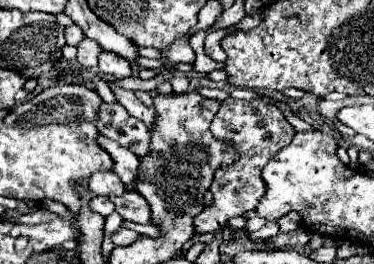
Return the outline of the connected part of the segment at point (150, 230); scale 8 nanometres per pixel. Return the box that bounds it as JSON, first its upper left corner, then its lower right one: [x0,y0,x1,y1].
[121,221,161,238]

